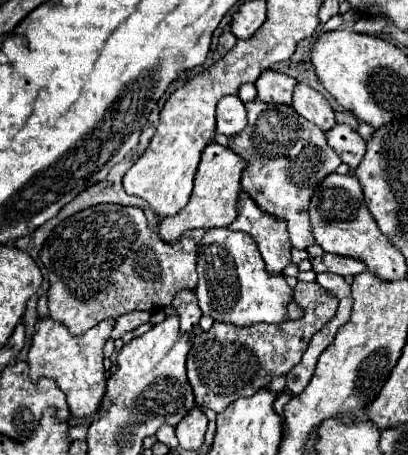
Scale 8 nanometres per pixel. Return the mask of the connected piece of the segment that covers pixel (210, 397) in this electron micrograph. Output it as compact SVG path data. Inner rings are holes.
M298 282L294 288L294 300L304 310L304 318L286 320L276 326L228 326L226 322L214 322L208 332L200 332L192 340L188 354L188 380L194 388L194 398L200 408L222 412L230 402L242 396L254 396L274 376L282 376L296 366L306 352L310 338L336 314L338 300L326 292L318 282Z

